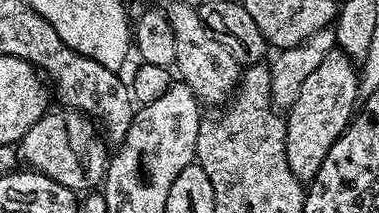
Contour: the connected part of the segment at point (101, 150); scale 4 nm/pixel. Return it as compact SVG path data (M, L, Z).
M61 110L62 112L47 111L46 115L40 118L40 122L36 122L29 130L28 134L24 134L24 138L19 140L16 145L16 152L19 157L22 156L27 160L29 167L35 172L42 172L45 176L51 176L54 180L65 181L66 176L75 176L76 179L82 180L86 176L86 160L91 160L94 164L105 165L108 160L108 152L106 156L107 145L94 144L91 148L86 148L86 143L93 134L95 125L88 122L87 117L73 110Z

